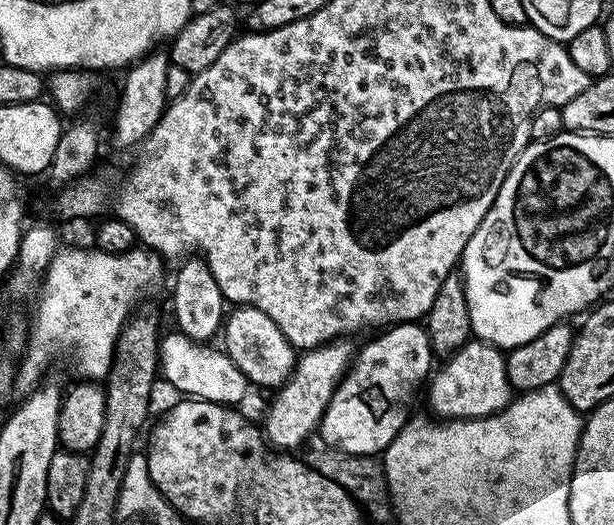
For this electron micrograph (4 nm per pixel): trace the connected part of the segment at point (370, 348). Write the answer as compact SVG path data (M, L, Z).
M418 322L398 323L385 333L367 342L356 352L350 367L340 380L320 419L317 435L326 448L338 449L354 455L379 455L392 443L409 418L409 405L419 381L430 374L433 352L426 328Z

